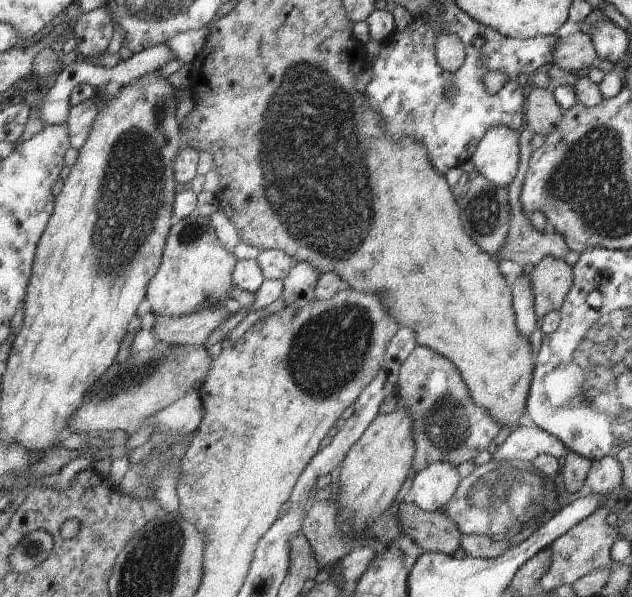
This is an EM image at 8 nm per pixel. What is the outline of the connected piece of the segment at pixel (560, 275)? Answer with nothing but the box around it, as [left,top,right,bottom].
[527,257,571,319]

